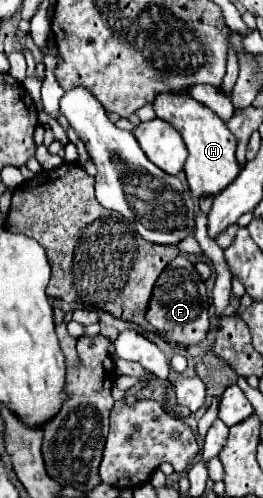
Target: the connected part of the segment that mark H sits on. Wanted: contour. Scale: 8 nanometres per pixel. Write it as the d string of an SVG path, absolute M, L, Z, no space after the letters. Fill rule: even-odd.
M186 91L158 93L152 105L154 105L156 117L170 121L182 133L182 139L188 149L184 173L186 173L186 179L188 179L188 185L194 197L218 195L226 185L230 185L232 179L236 179L236 175L240 173L238 161L234 157L236 139L226 129L226 123L212 109L192 99Z

